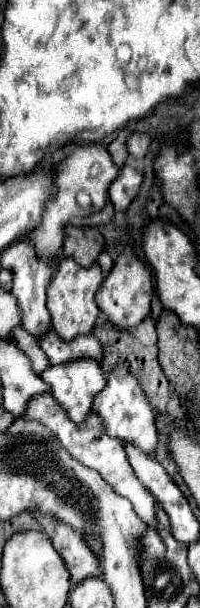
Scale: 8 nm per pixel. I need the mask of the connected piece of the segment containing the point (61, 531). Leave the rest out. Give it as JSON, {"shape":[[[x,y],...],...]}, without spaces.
{"shape":[[[35,513],[37,521],[41,523],[43,531],[49,535],[53,547],[61,553],[61,557],[67,563],[67,569],[71,573],[71,585],[77,585],[77,581],[83,581],[85,577],[101,577],[101,567],[95,561],[93,551],[83,543],[81,537],[67,525],[59,523],[53,517],[45,517]]]}

